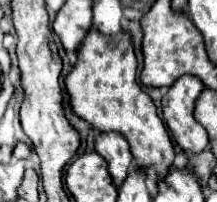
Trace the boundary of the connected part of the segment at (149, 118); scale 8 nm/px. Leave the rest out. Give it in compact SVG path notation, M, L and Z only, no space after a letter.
M92 26L90 34L82 40L82 46L78 46L76 56L78 62L66 76L66 90L70 94L72 110L102 132L122 132L130 144L130 152L138 168L148 168L152 164L158 178L166 174L172 168L174 146L162 120L156 114L152 98L136 82L138 62L130 34L122 30L116 36L106 36Z

